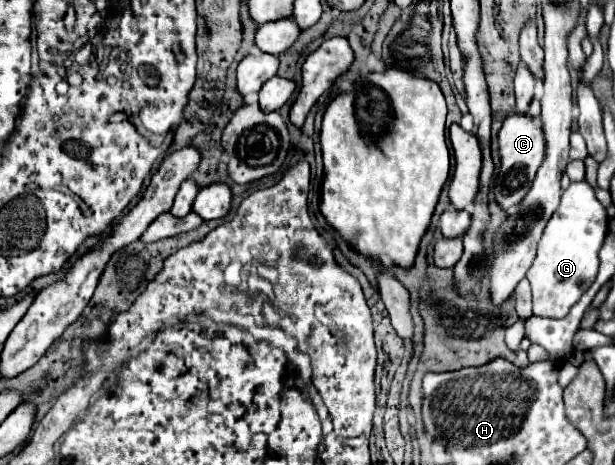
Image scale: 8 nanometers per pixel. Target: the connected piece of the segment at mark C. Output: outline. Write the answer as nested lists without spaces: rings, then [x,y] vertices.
[[[512,113],[504,119],[504,125],[498,133],[498,141],[500,141],[500,171],[496,175],[494,181],[494,195],[496,201],[500,203],[502,209],[510,209],[514,205],[518,205],[526,193],[530,191],[530,185],[536,177],[536,171],[540,169],[544,155],[546,155],[546,139],[544,139],[544,131],[542,131],[542,123],[530,115],[520,115],[520,113]]]

